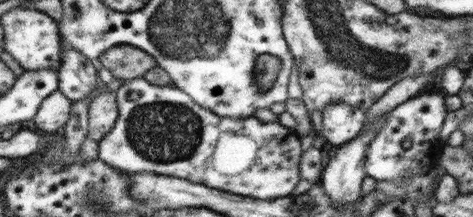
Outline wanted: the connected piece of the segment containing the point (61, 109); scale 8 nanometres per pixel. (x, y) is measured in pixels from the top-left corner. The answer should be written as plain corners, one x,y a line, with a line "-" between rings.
57,90
43,99
39,110
29,124
43,135
56,136
59,128
69,120
71,99

